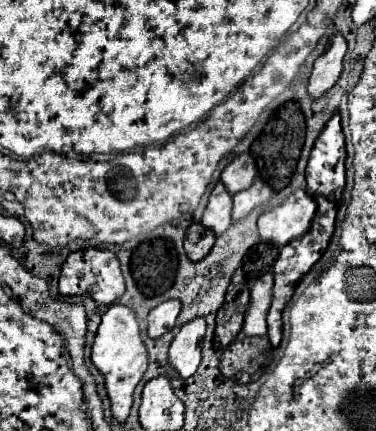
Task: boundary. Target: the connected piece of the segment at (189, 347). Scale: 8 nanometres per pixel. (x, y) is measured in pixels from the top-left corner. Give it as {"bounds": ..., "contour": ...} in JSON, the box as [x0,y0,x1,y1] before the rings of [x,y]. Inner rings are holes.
{"bounds":[169,319,205,379],"contour":[[[193,319],[181,327],[169,347],[169,365],[181,379],[191,377],[201,361],[201,341],[205,335],[205,319]]]}

